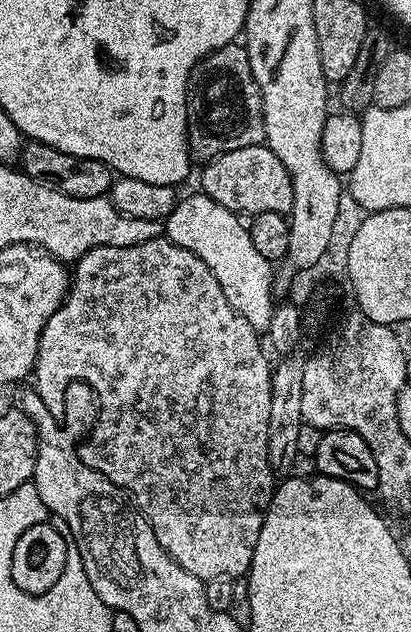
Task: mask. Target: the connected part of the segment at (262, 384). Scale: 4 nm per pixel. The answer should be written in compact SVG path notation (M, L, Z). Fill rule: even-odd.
M167 237L151 238L148 242L133 244L132 246L98 246L89 252L85 252L73 266L73 273L69 278L67 297L60 302L59 307L49 316L45 328L39 337L39 351L37 358L42 354L67 354L69 360L75 360L75 366L99 366L105 368L105 376L113 374L121 378L121 384L133 384L129 388L129 396L133 400L135 390L135 402L131 410L131 424L129 428L123 428L127 432L127 438L121 440L121 448L127 448L131 440L131 450L115 452L119 454L119 460L115 458L115 468L109 468L107 479L117 484L133 499L147 523L153 528L161 548L169 552L185 572L200 578L203 583L213 580L213 576L228 575L236 580L242 579L250 571L253 552L257 548L257 536L261 536L261 524L267 515L267 509L271 503L271 496L275 492L277 477L271 471L273 459L268 454L270 448L270 400L271 400L271 375L272 363L268 361L264 343L260 335L225 300L225 292L221 292L221 284L217 284L217 276L209 272L209 268L193 252L181 248L170 242Z

